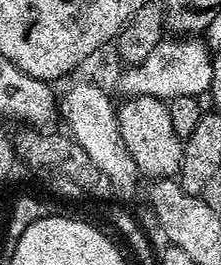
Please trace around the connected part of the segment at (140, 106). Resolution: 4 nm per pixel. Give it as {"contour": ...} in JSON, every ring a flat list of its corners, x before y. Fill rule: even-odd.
{"contour":[[139,95,125,99,117,109,117,122,119,135,123,135,123,143,131,151,131,159,135,159,144,176,146,173,149,179,173,179,180,174,183,139,175,133,171,111,162,98]]}

